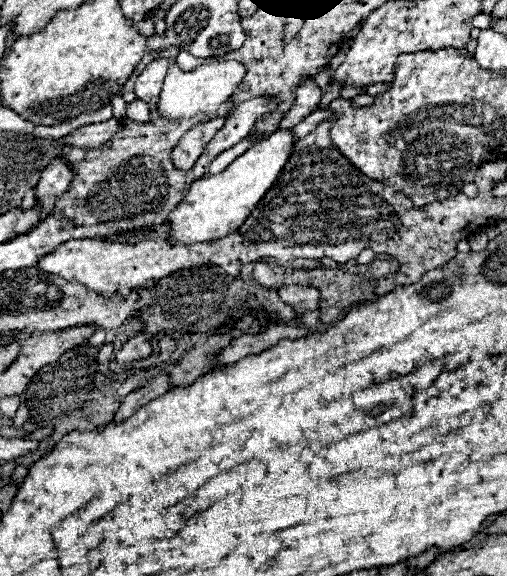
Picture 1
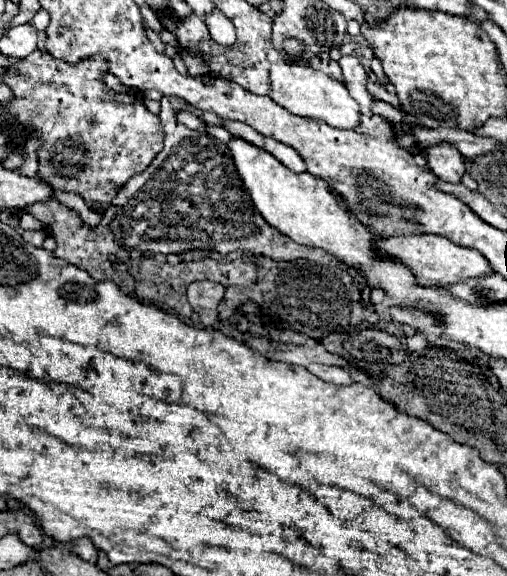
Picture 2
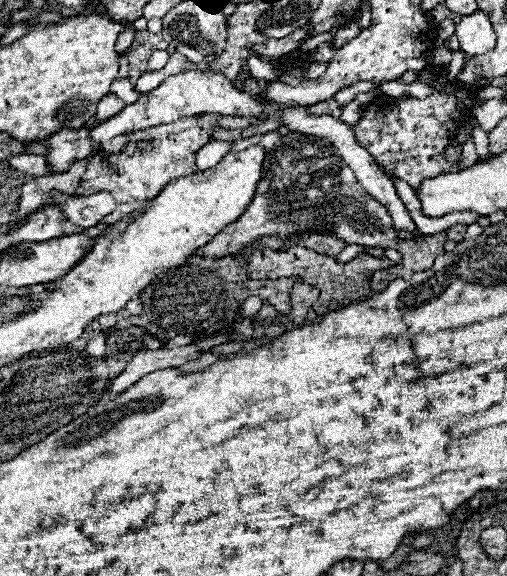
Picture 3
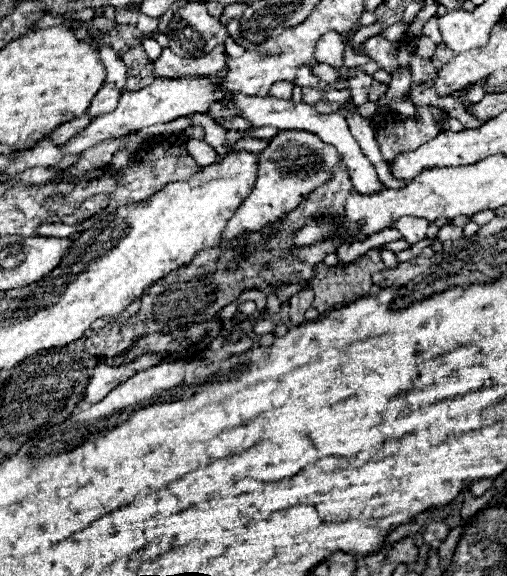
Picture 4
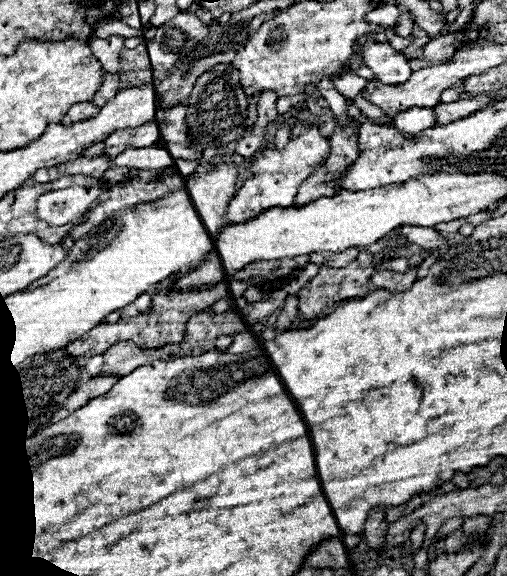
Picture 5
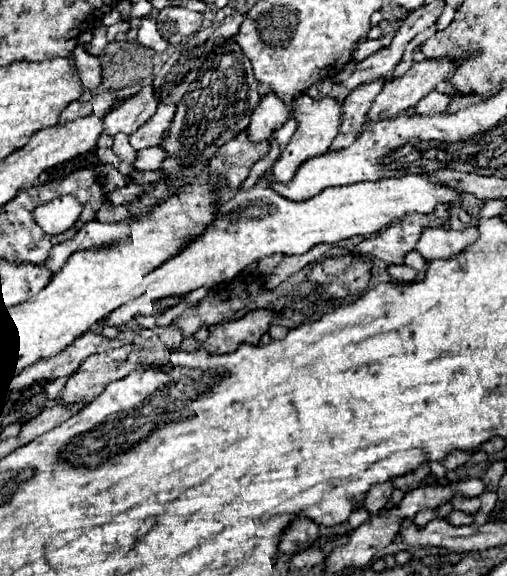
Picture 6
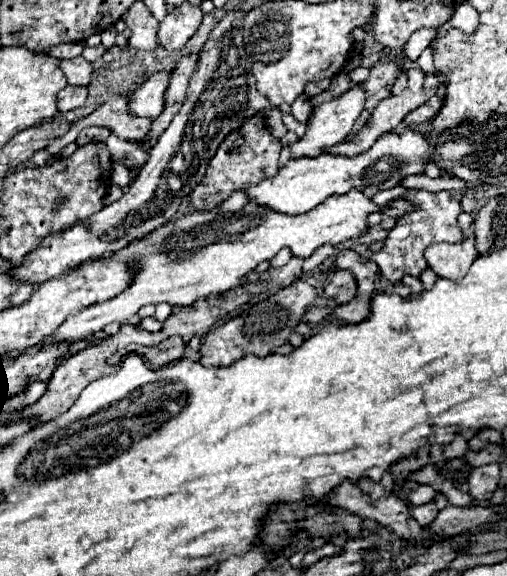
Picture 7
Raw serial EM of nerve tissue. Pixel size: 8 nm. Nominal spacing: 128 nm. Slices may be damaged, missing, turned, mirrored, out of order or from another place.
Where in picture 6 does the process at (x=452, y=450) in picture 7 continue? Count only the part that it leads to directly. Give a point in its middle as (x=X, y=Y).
(x=457, y=458)

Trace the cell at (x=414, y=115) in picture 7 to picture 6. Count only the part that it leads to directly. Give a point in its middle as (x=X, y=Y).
(x=434, y=103)

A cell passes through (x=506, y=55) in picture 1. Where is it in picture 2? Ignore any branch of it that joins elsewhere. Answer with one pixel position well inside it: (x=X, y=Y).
(x=20, y=41)

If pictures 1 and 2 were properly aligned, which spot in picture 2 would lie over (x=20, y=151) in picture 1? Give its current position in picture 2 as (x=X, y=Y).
(x=486, y=151)

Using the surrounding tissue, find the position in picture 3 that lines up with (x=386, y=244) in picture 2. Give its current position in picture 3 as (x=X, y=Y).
(x=120, y=244)

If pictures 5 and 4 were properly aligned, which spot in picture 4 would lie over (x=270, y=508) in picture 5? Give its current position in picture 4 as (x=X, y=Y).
(x=262, y=511)

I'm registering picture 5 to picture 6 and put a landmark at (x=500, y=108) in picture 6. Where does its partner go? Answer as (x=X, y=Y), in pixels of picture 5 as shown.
(x=499, y=116)

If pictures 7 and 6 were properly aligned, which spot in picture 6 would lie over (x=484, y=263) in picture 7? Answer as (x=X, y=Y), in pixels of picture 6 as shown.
(x=481, y=256)

